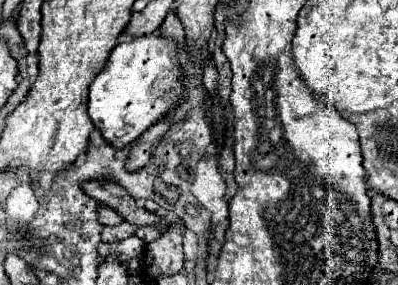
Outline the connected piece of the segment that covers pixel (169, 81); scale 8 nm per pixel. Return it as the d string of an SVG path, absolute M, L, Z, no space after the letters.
M150 34L120 42L112 50L106 68L90 84L88 116L112 146L128 146L152 124L164 120L172 110L186 102L188 90L184 82L176 40L162 34Z

